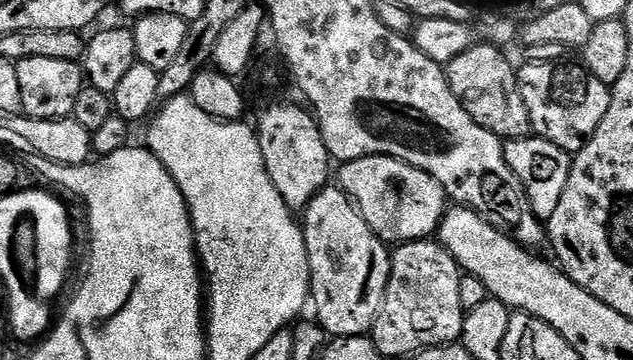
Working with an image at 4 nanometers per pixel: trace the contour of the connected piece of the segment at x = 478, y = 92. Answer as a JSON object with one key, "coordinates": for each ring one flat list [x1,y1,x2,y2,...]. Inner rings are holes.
{"coordinates":[[480,44,475,47,474,52,455,58,446,68,450,92,454,92,454,96,458,96,458,100,462,104,462,108,466,108,466,112,470,112,470,120,474,120,474,124,482,124,482,128,486,128,486,132,494,132,494,136,498,136,502,140,526,138,533,133,532,123,529,122,526,112,526,100,522,100,522,92,518,88,517,67,511,66,504,54,507,53,499,46]]}

